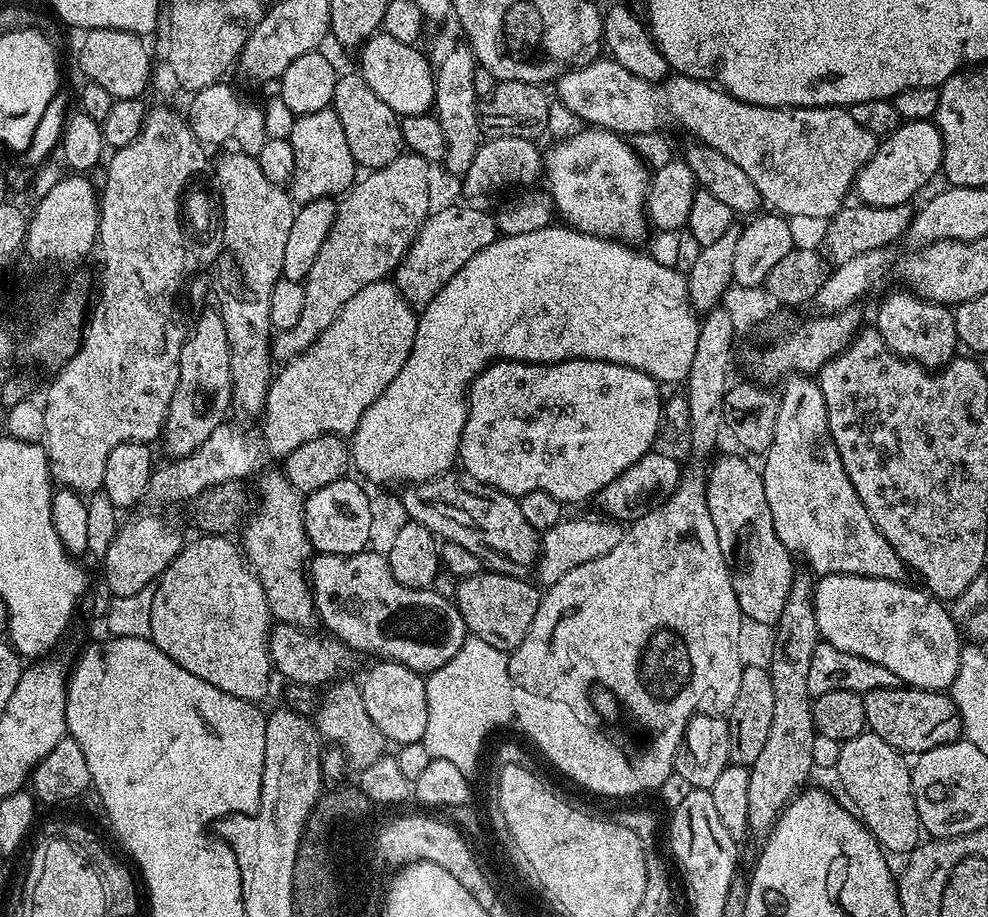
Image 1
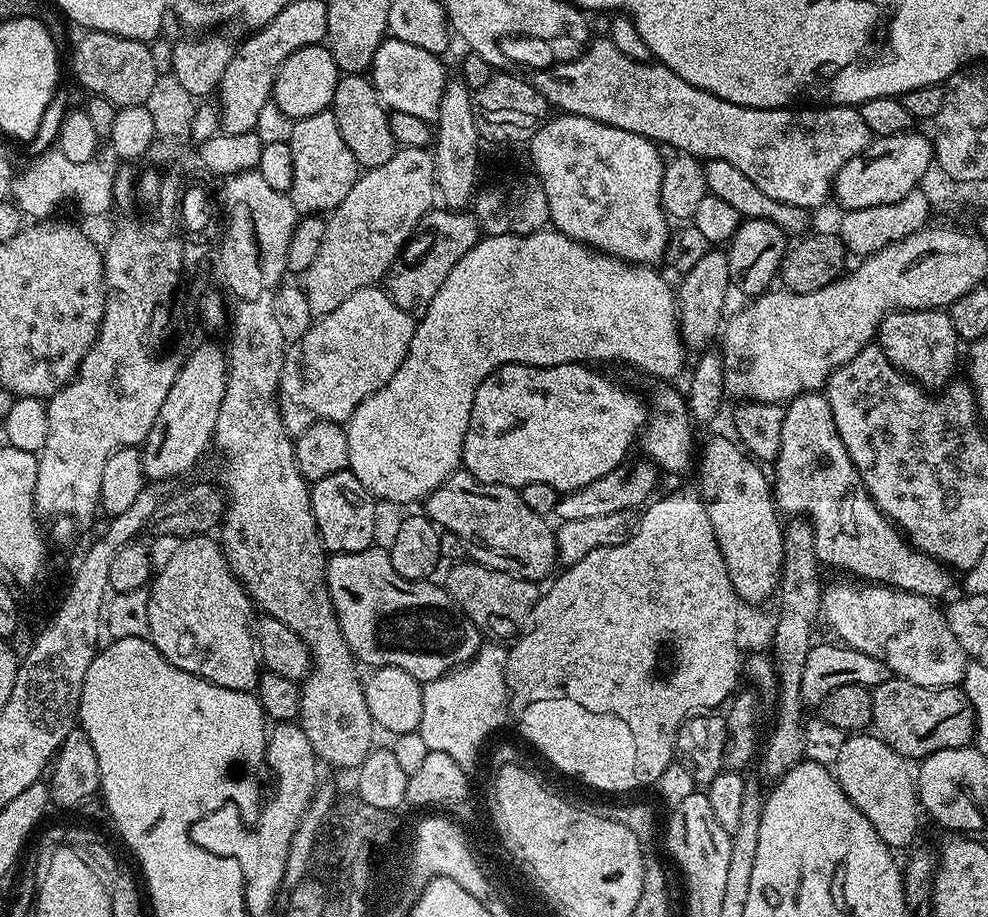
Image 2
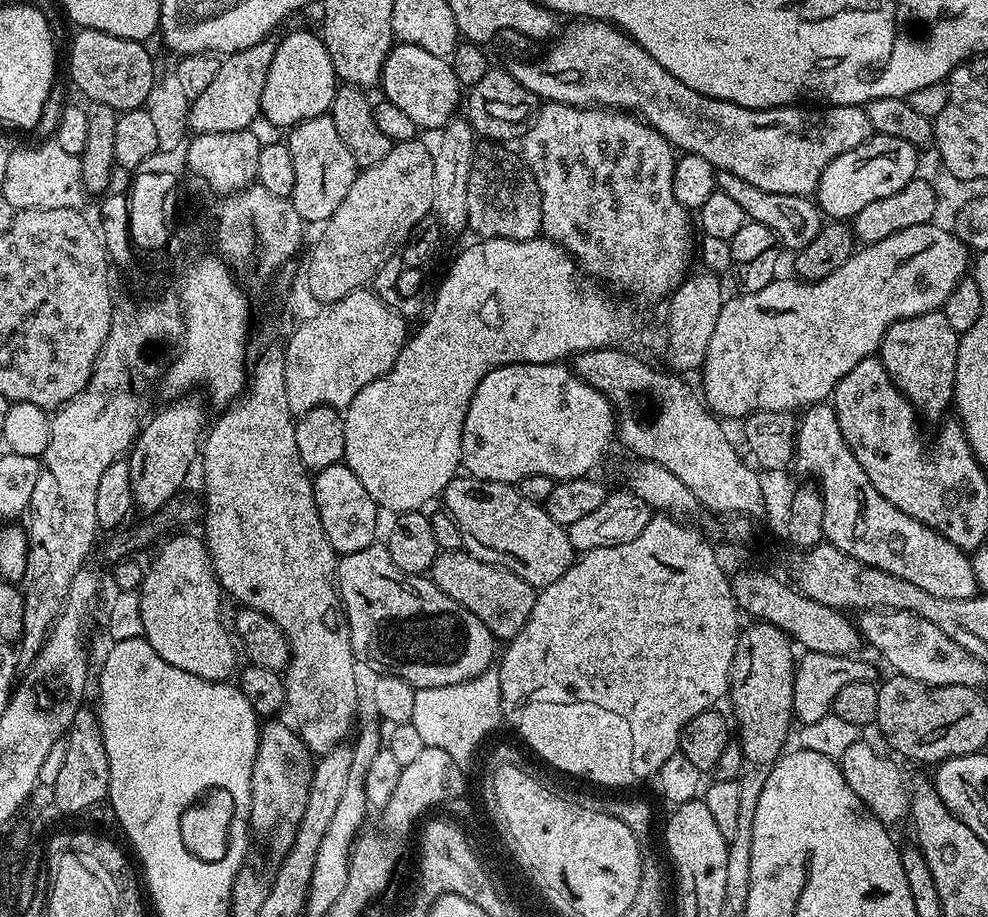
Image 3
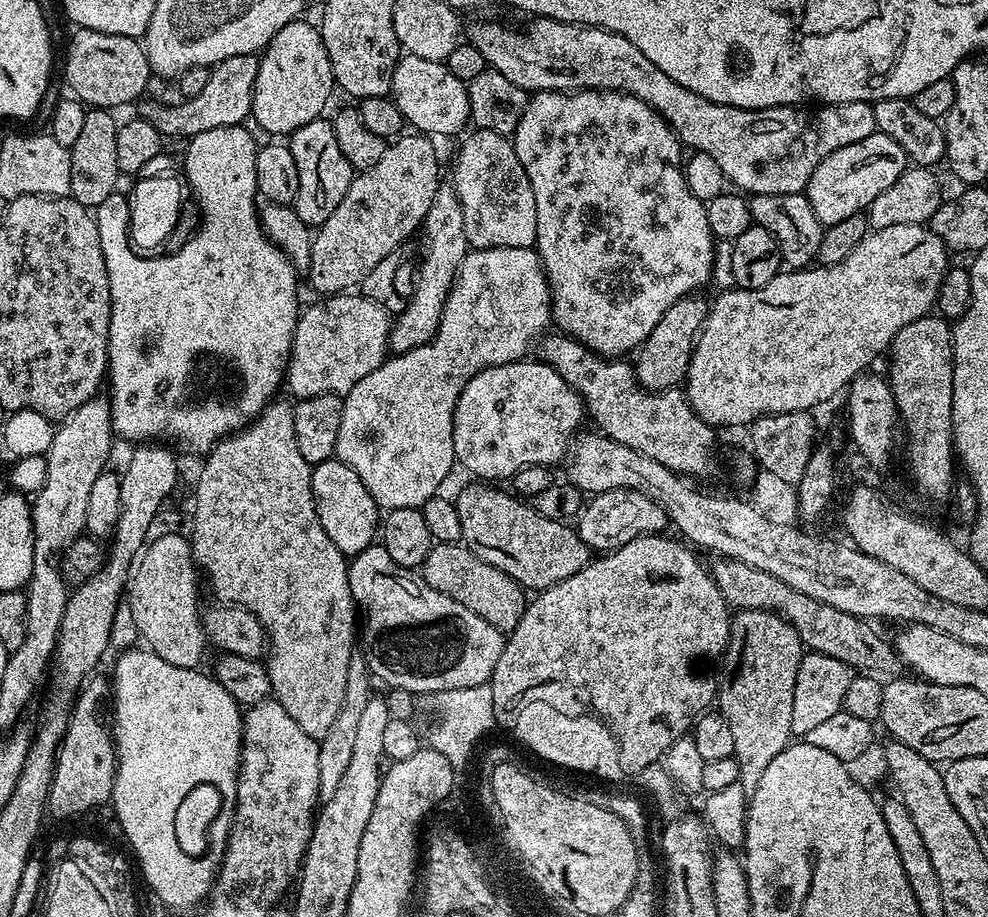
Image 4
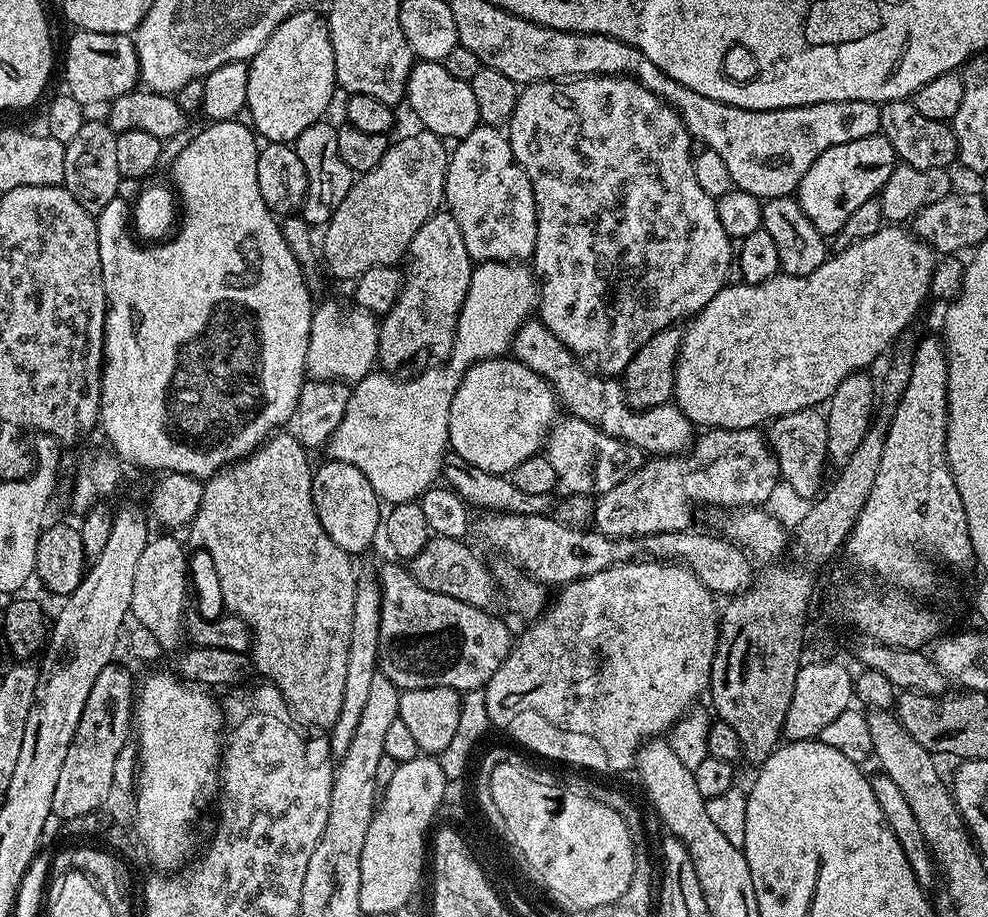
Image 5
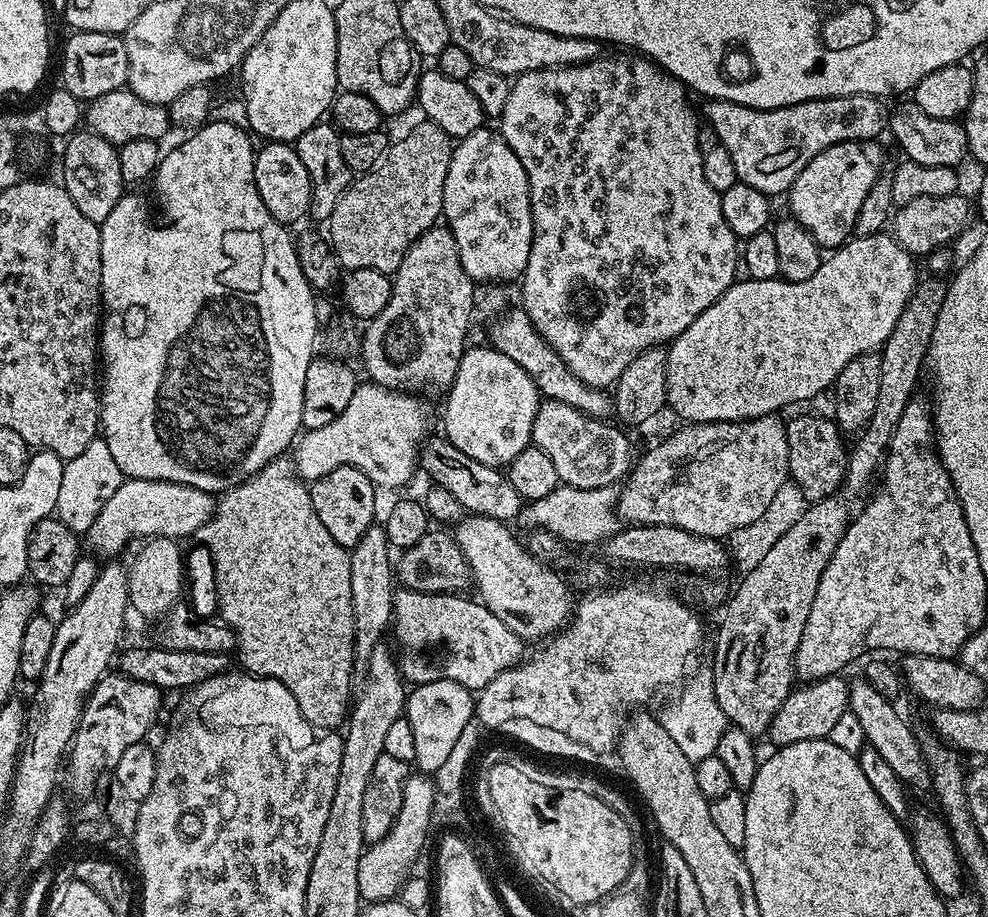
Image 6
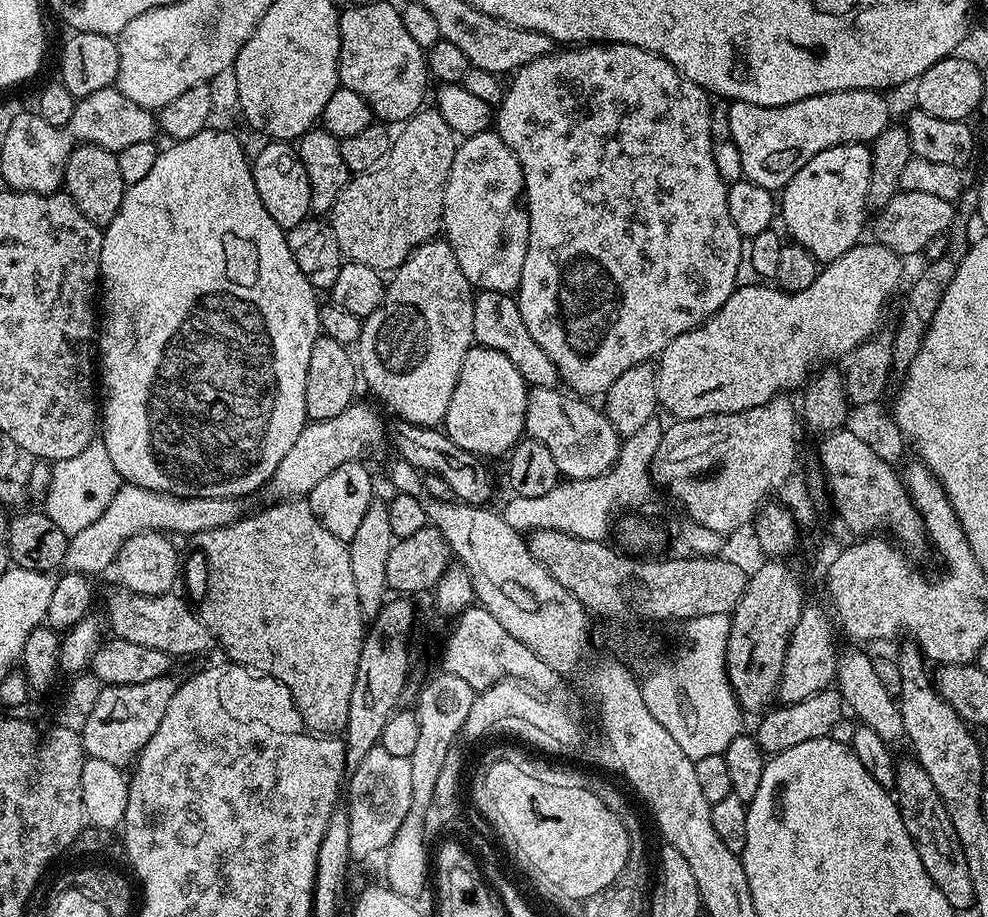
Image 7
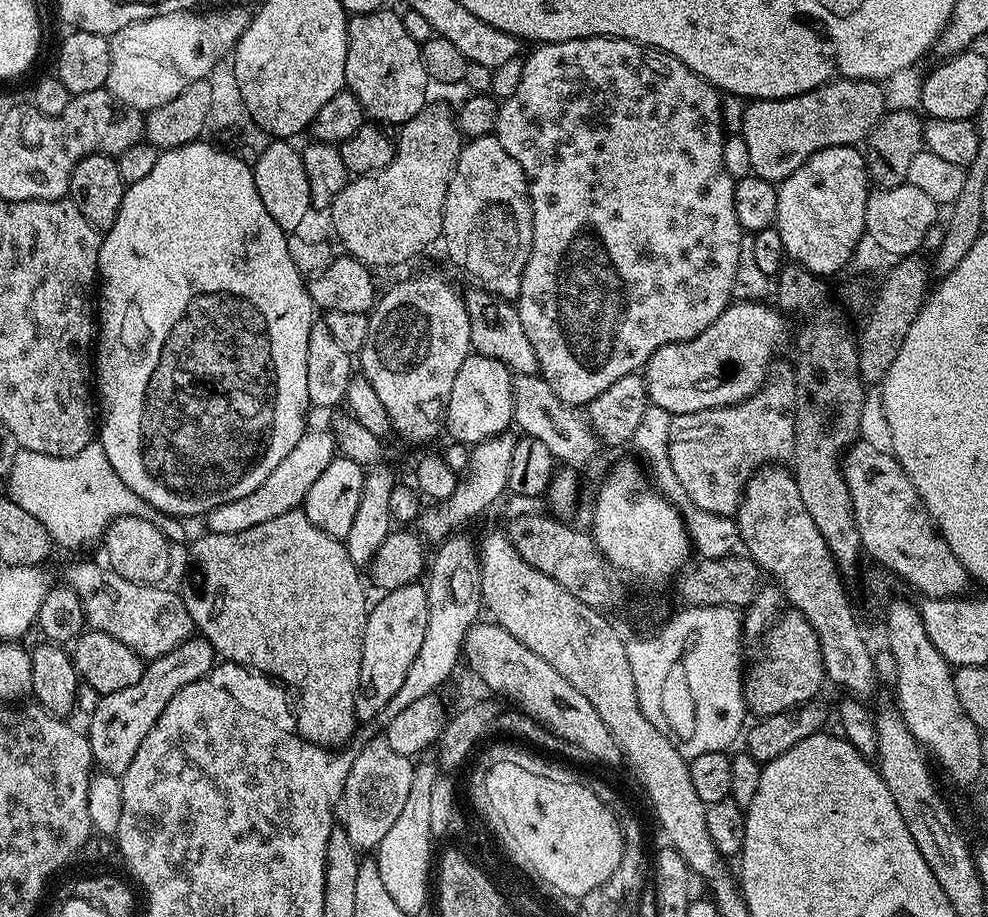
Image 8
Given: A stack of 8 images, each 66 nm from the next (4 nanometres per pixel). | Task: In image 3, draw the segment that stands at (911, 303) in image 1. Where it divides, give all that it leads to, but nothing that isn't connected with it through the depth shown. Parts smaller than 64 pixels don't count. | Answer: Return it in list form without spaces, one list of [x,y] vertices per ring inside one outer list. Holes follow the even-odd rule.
[[[943,311],[927,312],[894,322],[894,326],[890,326],[882,338],[878,358],[886,374],[890,374],[894,386],[898,386],[900,393],[925,421],[939,421],[945,415],[943,412],[953,407],[959,345],[960,336],[954,326],[946,322]]]

